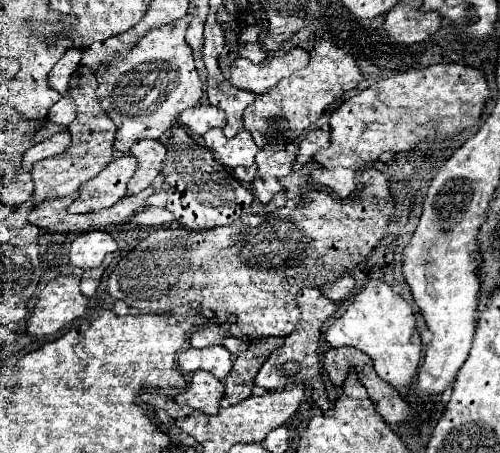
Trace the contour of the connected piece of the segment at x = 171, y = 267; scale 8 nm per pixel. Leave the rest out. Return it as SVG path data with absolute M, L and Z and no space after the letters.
M367 169L361 173L361 179L367 179L367 187L359 185L361 191L347 199L337 199L319 191L319 201L311 201L307 207L281 207L265 215L241 215L237 221L223 227L197 231L183 225L173 229L155 227L147 233L147 237L135 241L121 257L107 279L107 291L113 299L125 301L139 313L173 311L185 303L209 307L221 323L229 323L229 333L243 341L285 337L295 329L295 321L299 317L299 309L293 301L297 285L313 283L321 287L327 281L335 281L343 271L349 271L357 263L365 261L371 249L383 239L387 225L383 211L393 209L387 175Z

